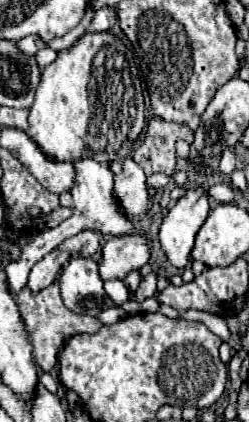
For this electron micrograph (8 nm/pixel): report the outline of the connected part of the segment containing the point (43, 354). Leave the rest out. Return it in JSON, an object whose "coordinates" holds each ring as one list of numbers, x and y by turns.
{"coordinates":[[53,282,51,286,47,286,39,294,31,294,29,290,21,290,17,294,17,304,19,304,21,318,25,322,29,342,33,346,35,364,41,366,43,372,53,370,53,366,57,364,57,354,63,350,63,344,65,344,67,338,71,338,73,334,83,334,83,332,93,334,93,332,97,332,101,328,101,322,97,318,81,316,81,314,69,312,65,308,65,304,61,300,61,294,59,294,59,284,57,282]]}

